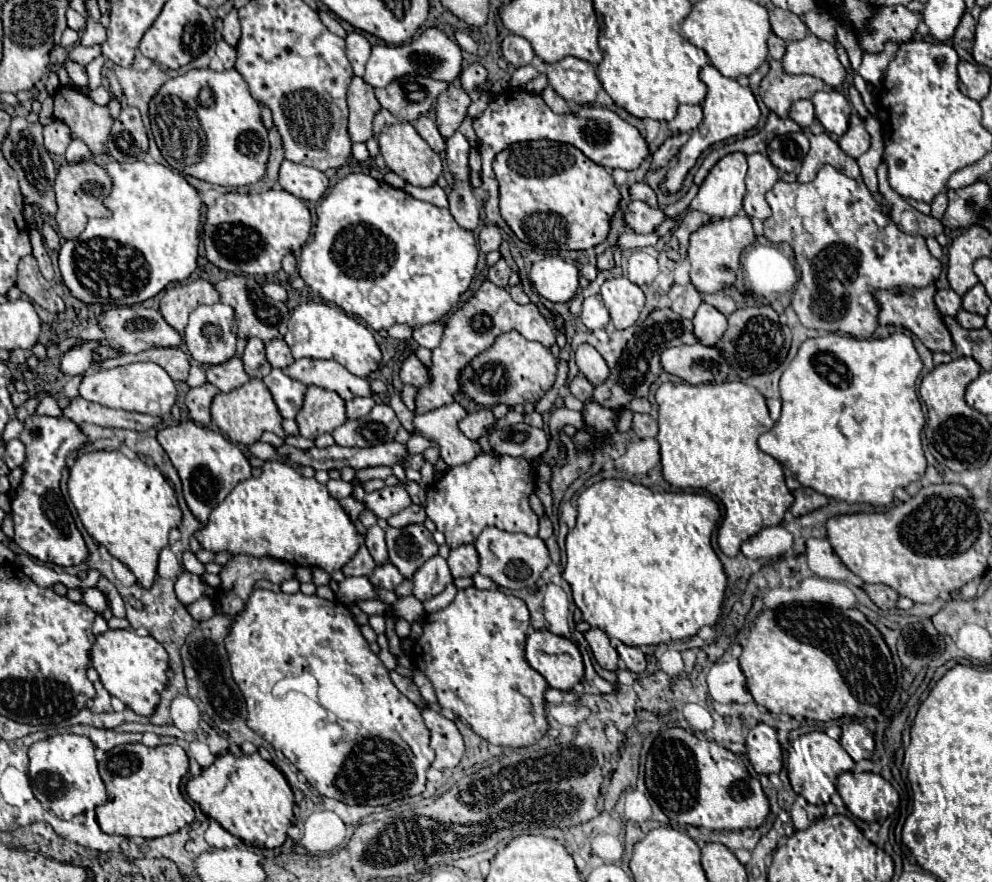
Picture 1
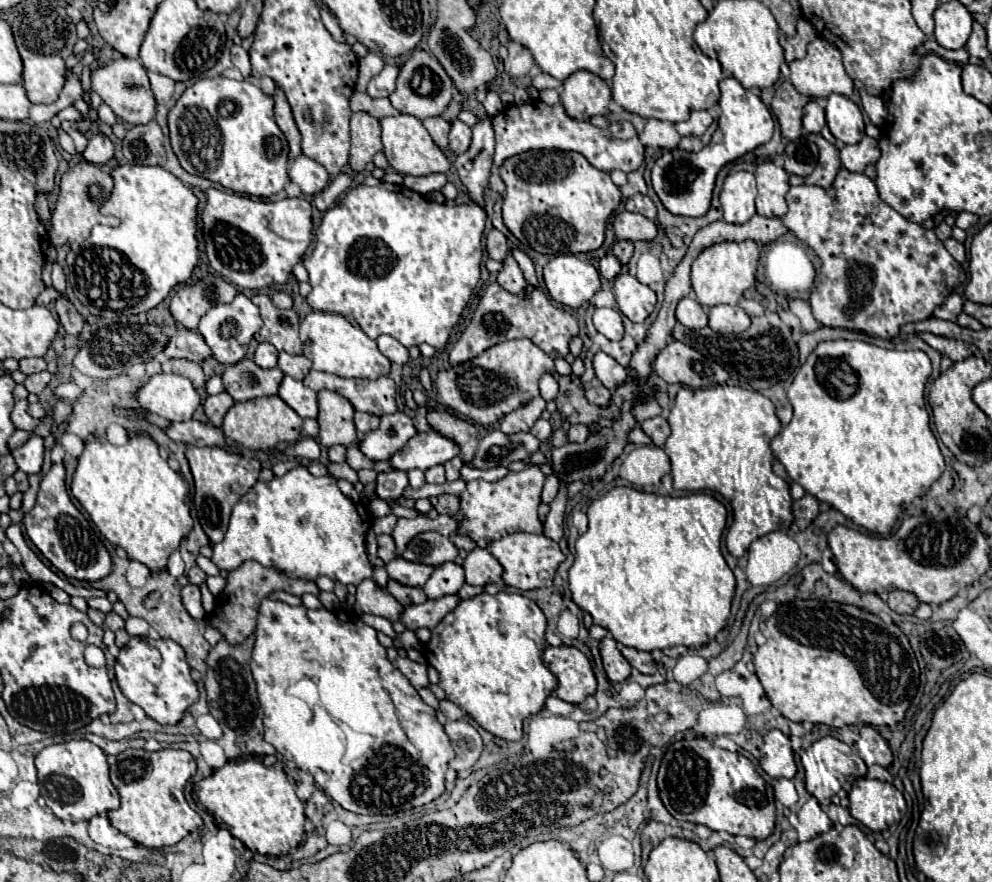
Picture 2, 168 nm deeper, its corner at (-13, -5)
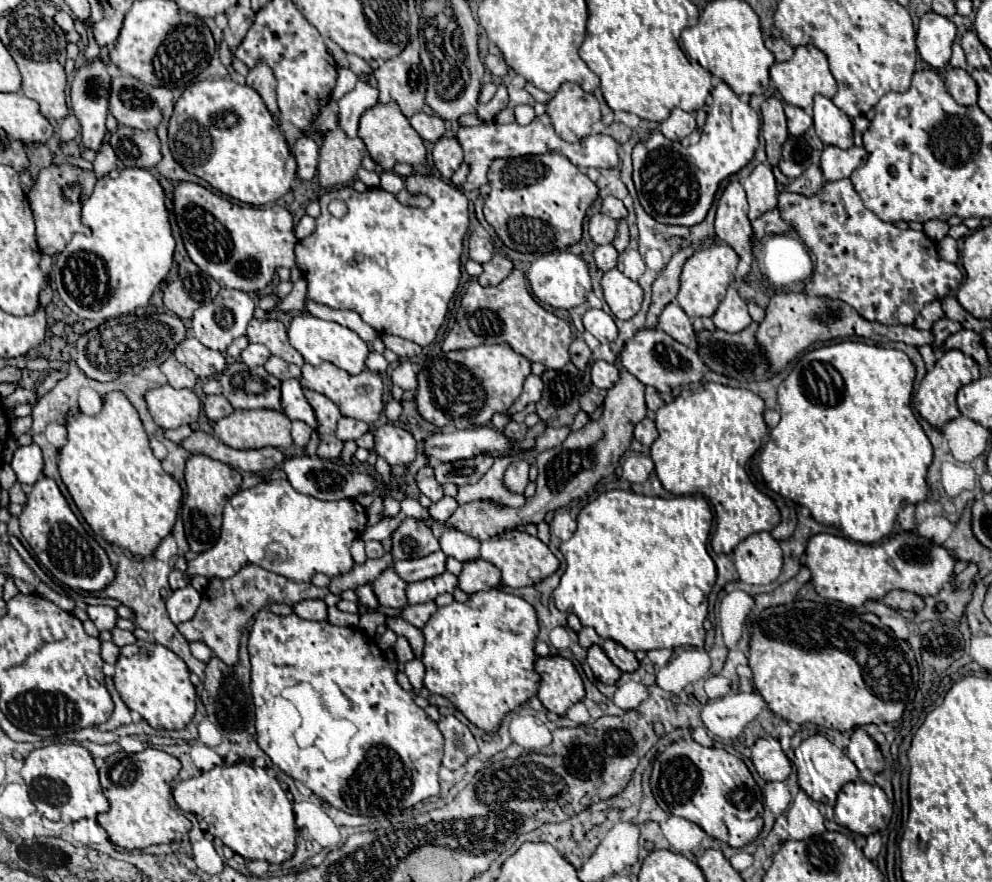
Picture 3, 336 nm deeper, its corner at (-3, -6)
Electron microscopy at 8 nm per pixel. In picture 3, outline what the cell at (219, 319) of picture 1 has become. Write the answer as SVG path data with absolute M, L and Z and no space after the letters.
M222 289L214 299L212 303L200 307L194 317L192 317L192 333L196 339L200 339L206 347L210 349L216 349L220 353L226 351L226 347L232 343L232 339L240 337L240 335L246 335L246 327L252 319L252 313L254 313L254 301L250 299L248 293L242 293L242 291L236 291L236 289Z

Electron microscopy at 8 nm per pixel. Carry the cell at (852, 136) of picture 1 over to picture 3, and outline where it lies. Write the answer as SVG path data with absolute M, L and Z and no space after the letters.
M824 147L820 155L820 169L824 181L838 181L850 177L850 173L864 161L866 161L864 147L850 147L846 151L838 147Z

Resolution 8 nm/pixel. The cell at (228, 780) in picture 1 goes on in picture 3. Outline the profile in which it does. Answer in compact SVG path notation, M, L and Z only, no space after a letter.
M246 763L218 765L198 777L180 781L174 787L174 799L182 811L206 821L208 833L244 859L284 863L294 855L296 825L292 803L276 777L268 775L262 767Z

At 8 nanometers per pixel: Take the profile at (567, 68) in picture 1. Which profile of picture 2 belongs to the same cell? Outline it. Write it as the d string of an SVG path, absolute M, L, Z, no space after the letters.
M578 70L566 78L560 94L560 102L568 116L576 120L588 120L594 114L606 116L610 98L608 84L588 70Z

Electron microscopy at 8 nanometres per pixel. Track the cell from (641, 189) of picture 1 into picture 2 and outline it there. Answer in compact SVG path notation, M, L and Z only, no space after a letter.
M634 194L632 198L628 198L626 210L628 212L640 212L646 218L656 220L656 206L654 206L654 202L646 194Z

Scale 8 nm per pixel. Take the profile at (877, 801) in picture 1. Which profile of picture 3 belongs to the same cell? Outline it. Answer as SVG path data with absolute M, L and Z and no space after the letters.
M864 781L846 783L834 805L834 821L852 833L870 835L882 831L892 817L892 805L878 785Z

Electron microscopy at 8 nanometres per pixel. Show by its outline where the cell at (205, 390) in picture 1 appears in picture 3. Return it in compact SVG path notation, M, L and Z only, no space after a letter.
M208 395L206 403L204 403L204 413L208 419L218 421L218 419L234 413L234 407L230 405L230 401L224 395Z

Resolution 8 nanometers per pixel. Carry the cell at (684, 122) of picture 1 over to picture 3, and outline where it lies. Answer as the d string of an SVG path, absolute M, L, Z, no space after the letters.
M674 109L670 113L670 117L666 121L662 121L658 127L668 139L680 141L696 129L696 119L694 119L692 113L686 113L682 109Z

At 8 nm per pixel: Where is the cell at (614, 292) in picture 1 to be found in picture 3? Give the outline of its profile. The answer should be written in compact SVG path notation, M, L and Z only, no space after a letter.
M610 269L602 275L604 299L618 319L632 319L642 305L642 289L636 281L628 279L618 269Z

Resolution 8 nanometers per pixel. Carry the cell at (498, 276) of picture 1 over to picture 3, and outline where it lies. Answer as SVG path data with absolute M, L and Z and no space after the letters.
M494 255L488 263L482 265L482 273L478 275L478 283L484 287L498 285L510 275L510 271L512 271L512 261L502 255Z

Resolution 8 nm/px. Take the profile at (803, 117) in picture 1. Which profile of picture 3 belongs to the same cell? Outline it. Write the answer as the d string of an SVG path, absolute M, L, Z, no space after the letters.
M786 103L784 105L784 113L786 113L786 119L788 119L788 131L794 137L806 133L806 129L812 125L812 117L800 107L794 107L794 105Z

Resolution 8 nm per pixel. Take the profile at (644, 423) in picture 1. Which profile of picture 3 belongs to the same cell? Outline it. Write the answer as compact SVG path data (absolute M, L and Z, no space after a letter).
M652 417L642 419L642 421L634 427L634 439L638 439L638 441L644 445L644 449L648 449L648 447L658 439L658 429L656 429Z

